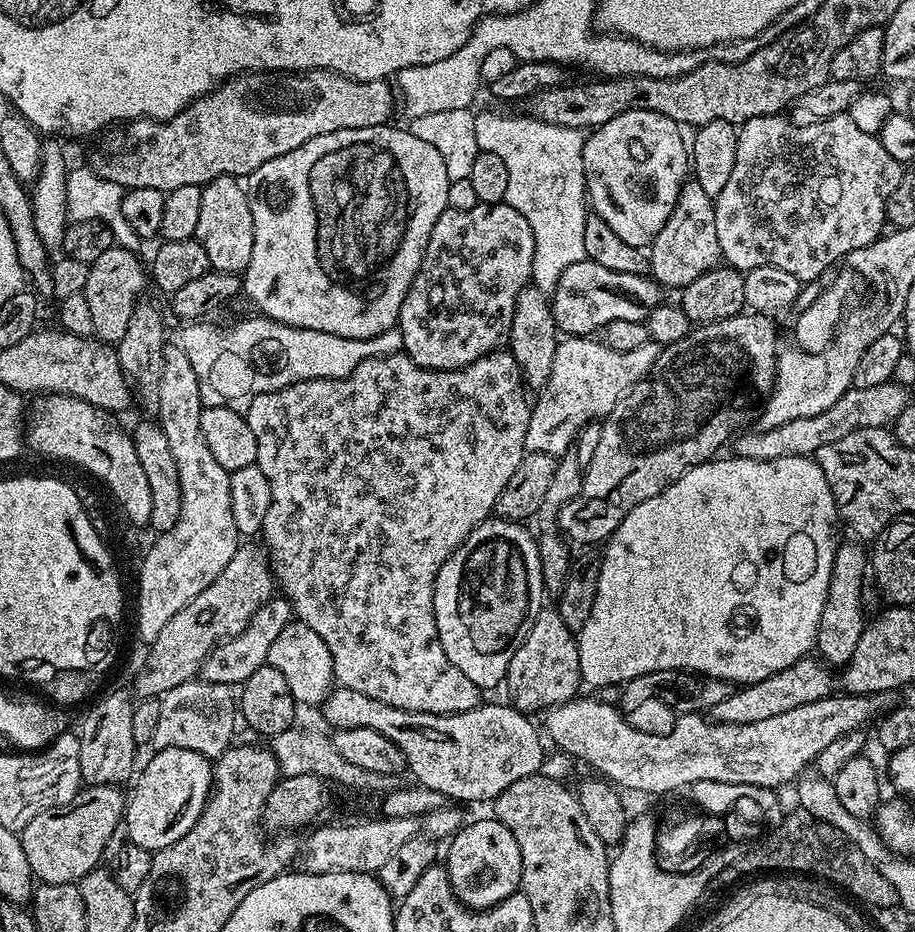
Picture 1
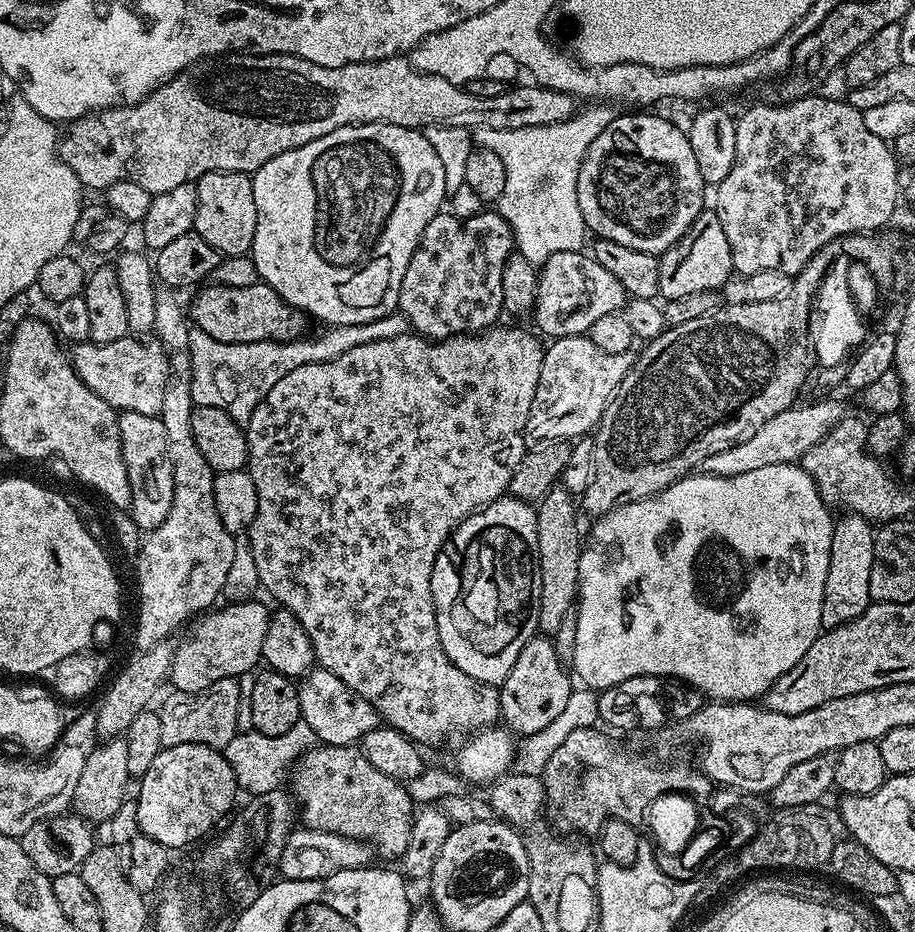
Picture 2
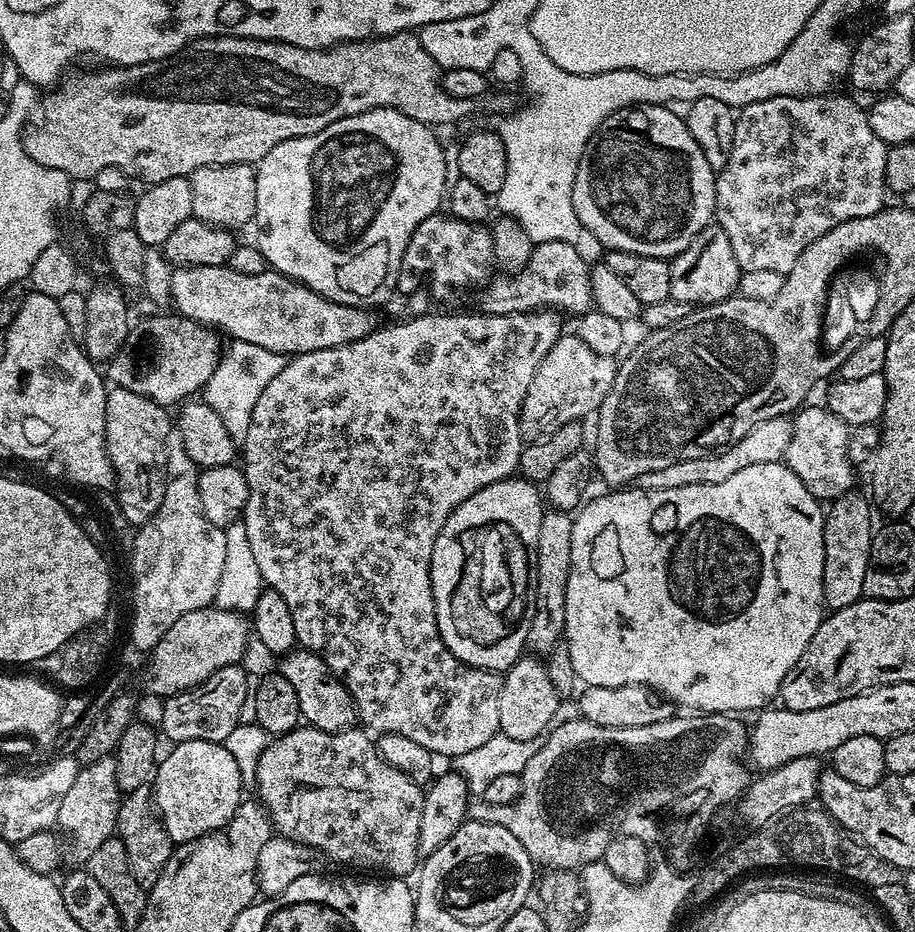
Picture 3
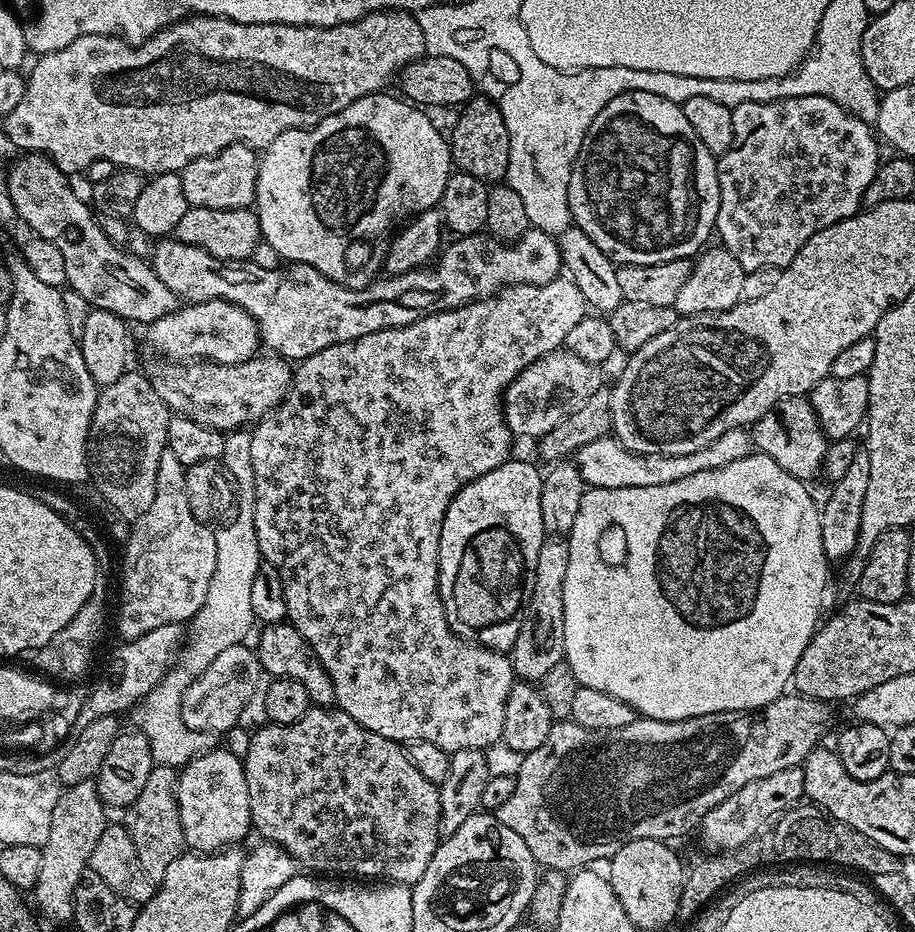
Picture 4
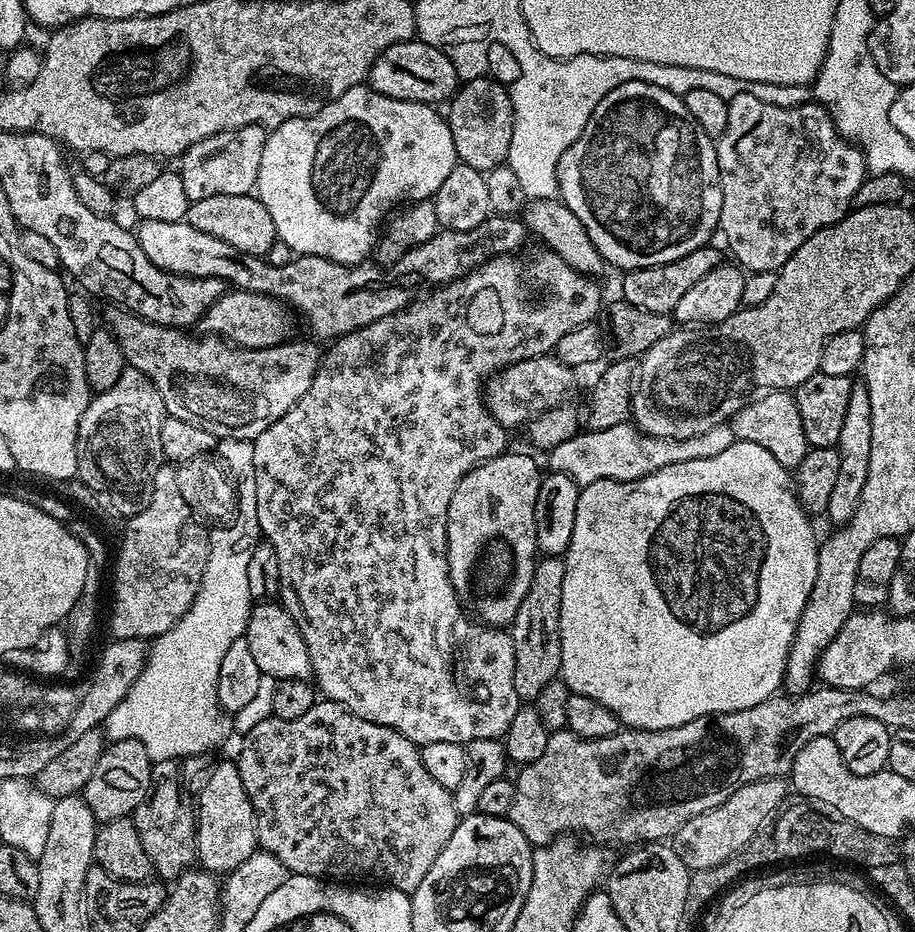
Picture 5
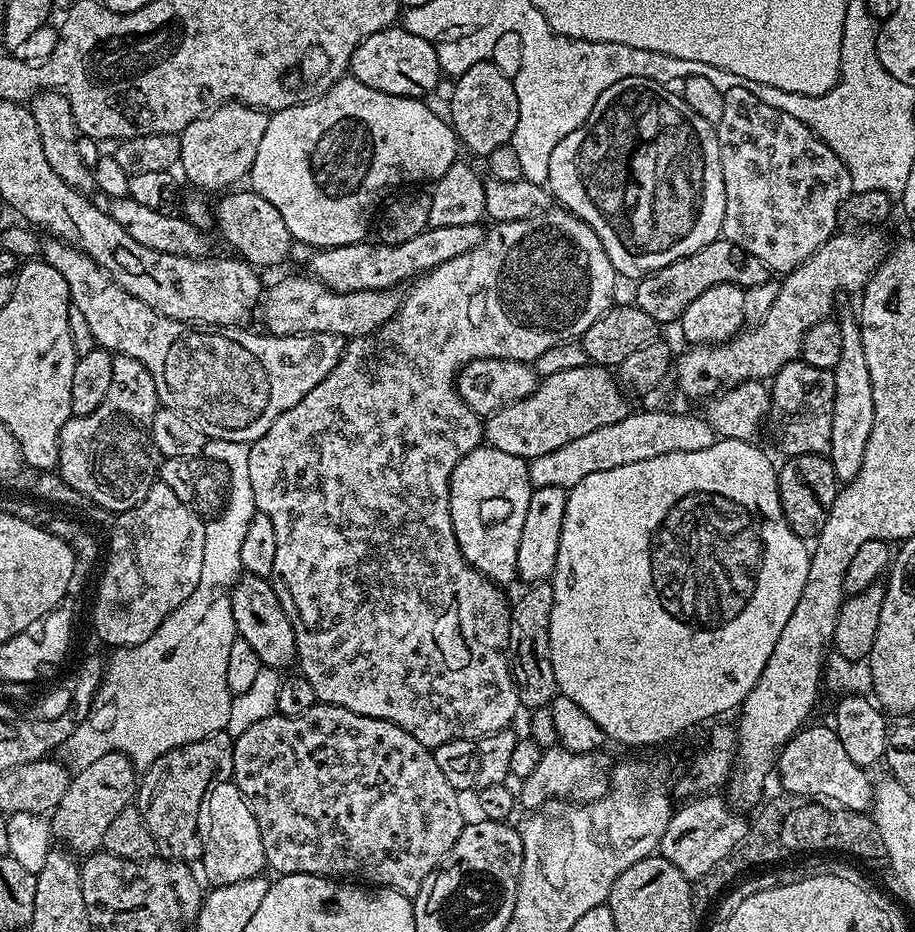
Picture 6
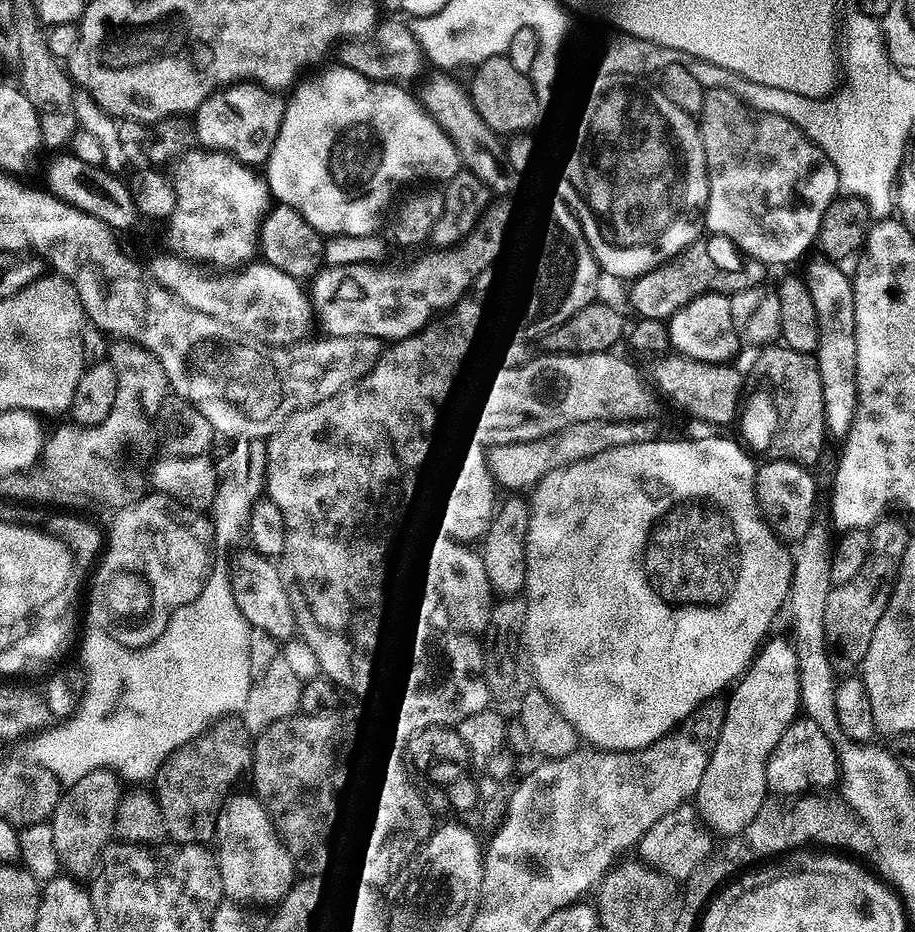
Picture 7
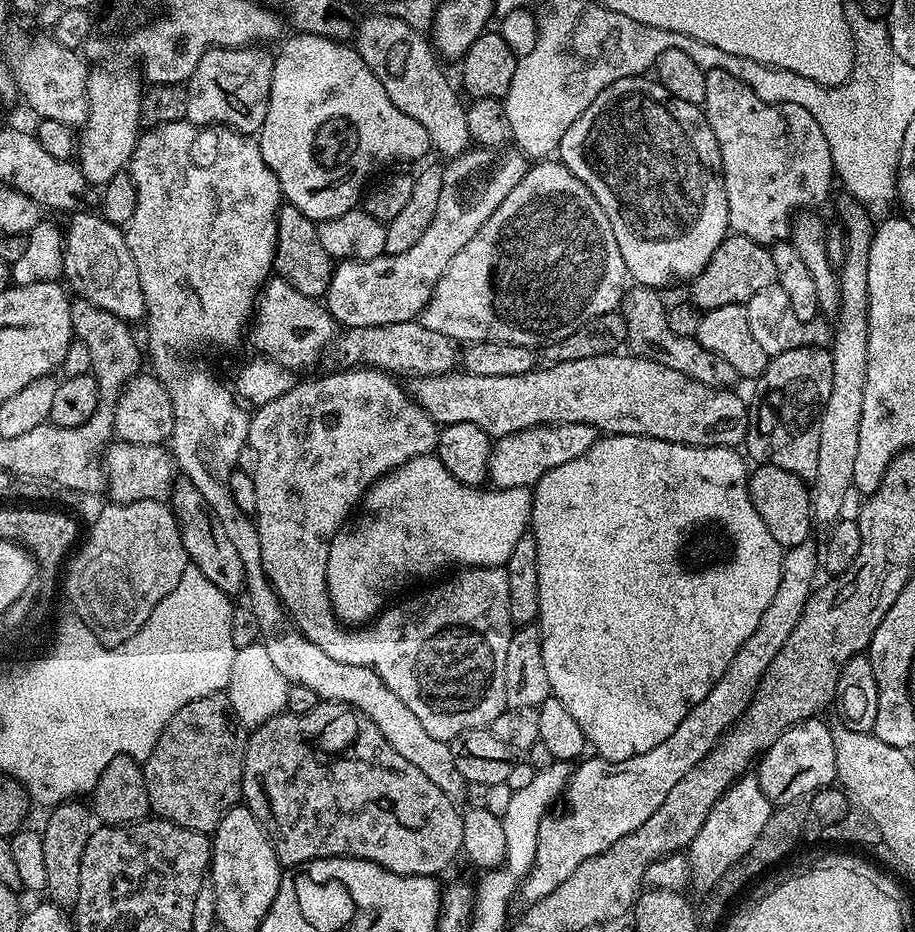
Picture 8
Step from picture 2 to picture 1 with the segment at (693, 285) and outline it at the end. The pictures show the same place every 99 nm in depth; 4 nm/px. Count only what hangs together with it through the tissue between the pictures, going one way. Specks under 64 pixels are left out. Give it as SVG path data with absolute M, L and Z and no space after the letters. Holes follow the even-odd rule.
M695 182L685 183L684 189L680 191L678 202L662 230L652 239L650 245L650 276L657 284L665 289L676 288L682 290L690 282L702 278L711 268L721 263L722 257L718 246L718 230L714 230L714 210L716 209L713 197L702 190Z

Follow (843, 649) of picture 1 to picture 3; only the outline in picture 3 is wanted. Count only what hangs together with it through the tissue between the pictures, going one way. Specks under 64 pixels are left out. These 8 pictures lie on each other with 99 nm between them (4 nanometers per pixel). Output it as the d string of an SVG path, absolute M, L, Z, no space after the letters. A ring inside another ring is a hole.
M851 491L827 507L823 524L823 598L831 611L852 605L863 597L866 569L872 545L872 511L869 499Z

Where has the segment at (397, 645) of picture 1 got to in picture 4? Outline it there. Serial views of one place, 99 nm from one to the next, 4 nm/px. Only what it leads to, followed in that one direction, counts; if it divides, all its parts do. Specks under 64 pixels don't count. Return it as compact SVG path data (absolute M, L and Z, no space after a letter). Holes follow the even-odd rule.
M557 278L545 284L508 286L508 296L504 296L504 300L496 300L492 296L492 304L483 304L481 300L473 300L473 303L476 308L468 306L468 312L452 308L449 310L452 316L433 312L436 320L428 319L426 314L421 315L424 324L415 320L416 328L411 324L402 327L398 342L382 344L380 335L378 338L364 337L364 348L362 342L357 340L338 342L299 361L288 395L280 401L279 408L269 412L251 429L250 442L250 458L254 462L254 530L258 534L260 555L281 575L288 607L287 619L300 631L302 638L306 638L322 662L334 686L339 711L350 714L358 726L366 726L366 730L374 730L374 734L382 734L382 738L397 742L434 742L434 746L450 754L475 748L487 750L493 744L501 743L514 673L511 659L505 653L483 648L481 644L464 639L452 629L446 618L440 597L440 535L443 522L440 512L446 514L450 502L458 490L462 490L462 486L474 482L474 478L482 478L482 474L490 474L490 470L502 466L509 459L511 452L508 451L512 448L514 437L504 418L502 401L505 390L522 369L534 363L532 356L538 359L542 358L540 352L546 355L557 351L567 341L570 330L574 330L574 326L578 326L580 319L586 315L582 294L571 278Z

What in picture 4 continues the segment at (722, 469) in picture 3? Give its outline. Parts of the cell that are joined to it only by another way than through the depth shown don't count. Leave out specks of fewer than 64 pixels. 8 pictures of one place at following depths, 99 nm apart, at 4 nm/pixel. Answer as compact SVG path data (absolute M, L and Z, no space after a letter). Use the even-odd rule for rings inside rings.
M745 429L726 430L722 438L714 438L710 446L702 450L694 450L692 454L674 454L673 456L643 456L636 460L637 452L624 449L622 445L616 448L616 440L608 444L611 435L598 438L600 444L590 442L592 448L582 446L574 453L574 463L577 467L584 464L581 478L588 476L585 485L590 480L596 480L596 488L629 488L630 486L662 486L666 482L678 482L678 478L690 478L690 474L702 474L702 470L718 470L722 466L730 466L730 462L738 462L738 458L746 458L753 451L754 441Z

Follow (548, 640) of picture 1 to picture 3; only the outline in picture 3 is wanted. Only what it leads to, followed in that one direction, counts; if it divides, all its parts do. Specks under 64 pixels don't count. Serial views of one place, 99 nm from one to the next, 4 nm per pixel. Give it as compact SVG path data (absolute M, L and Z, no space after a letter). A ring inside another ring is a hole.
M523 656L503 675L499 692L500 732L508 738L520 741L537 741L555 723L562 696L552 684L547 665L537 657Z

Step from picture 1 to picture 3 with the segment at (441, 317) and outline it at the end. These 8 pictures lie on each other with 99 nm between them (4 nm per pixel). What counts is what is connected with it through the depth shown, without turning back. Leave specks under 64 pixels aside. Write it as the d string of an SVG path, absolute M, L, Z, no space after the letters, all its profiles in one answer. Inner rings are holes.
M437 214L423 220L418 230L414 230L402 258L399 287L412 292L416 284L429 276L433 294L448 296L452 288L468 288L471 284L487 285L493 275L494 261L492 234L484 224L467 224L451 214Z

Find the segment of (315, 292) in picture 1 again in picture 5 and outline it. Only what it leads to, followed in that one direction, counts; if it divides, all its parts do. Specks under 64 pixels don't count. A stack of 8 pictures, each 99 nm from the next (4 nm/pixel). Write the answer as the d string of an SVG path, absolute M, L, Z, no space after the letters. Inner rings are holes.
M361 86L346 90L346 94L342 94L337 100L331 100L326 106L322 106L322 110L318 110L313 116L290 118L279 124L278 127L271 129L267 133L264 142L262 166L258 166L258 178L256 179L254 192L262 202L262 206L266 206L266 210L270 210L270 218L274 218L279 243L281 245L284 243L292 251L292 254L326 258L335 264L354 265L365 263L373 255L378 239L377 232L385 217L405 202L415 202L435 197L438 186L442 186L442 182L446 182L450 170L454 170L454 166L458 162L454 150L454 138L447 119L441 113L439 116L436 112L439 111L431 104L386 98L386 94L378 94L371 86Z

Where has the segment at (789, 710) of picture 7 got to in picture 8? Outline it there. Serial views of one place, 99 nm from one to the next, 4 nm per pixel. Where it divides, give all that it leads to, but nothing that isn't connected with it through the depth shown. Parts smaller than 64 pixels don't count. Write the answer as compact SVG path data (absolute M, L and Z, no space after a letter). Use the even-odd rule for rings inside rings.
M745 774L725 790L722 798L714 802L710 814L706 814L706 822L702 822L702 830L691 842L687 849L688 869L692 871L691 887L697 888L701 894L707 894L715 888L716 884L758 842L766 822L772 817L774 806L762 794L762 786L755 775Z

